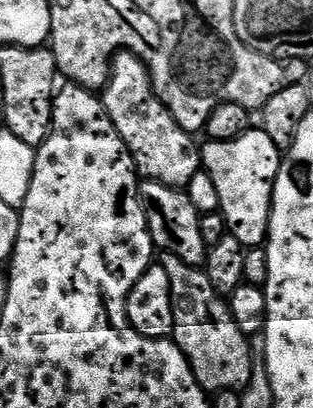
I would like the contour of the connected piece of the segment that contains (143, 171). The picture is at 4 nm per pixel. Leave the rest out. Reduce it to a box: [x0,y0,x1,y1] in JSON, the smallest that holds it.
[103,51,202,190]

